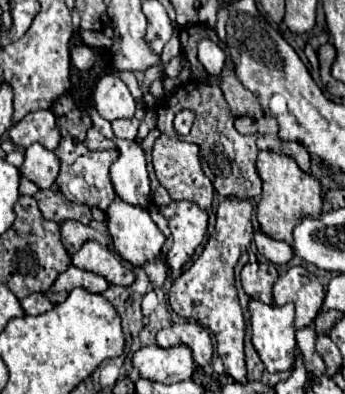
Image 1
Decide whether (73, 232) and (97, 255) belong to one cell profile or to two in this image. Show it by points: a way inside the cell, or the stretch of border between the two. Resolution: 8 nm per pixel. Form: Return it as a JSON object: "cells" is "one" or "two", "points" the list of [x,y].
{"cells":"two","points":[[71,256],[76,255],[77,251],[80,251],[81,247],[83,247],[85,243],[88,243],[92,240],[98,241],[101,245],[108,246]]}

